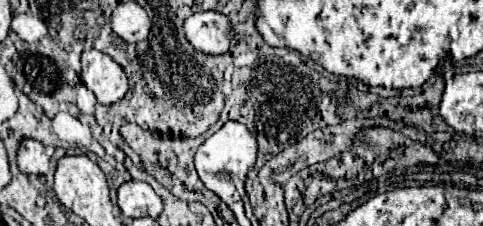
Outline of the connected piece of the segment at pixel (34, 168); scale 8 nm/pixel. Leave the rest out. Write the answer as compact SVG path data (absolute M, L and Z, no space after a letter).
M22 139L16 155L18 169L26 175L46 175L48 173L48 153L46 147L36 139Z

